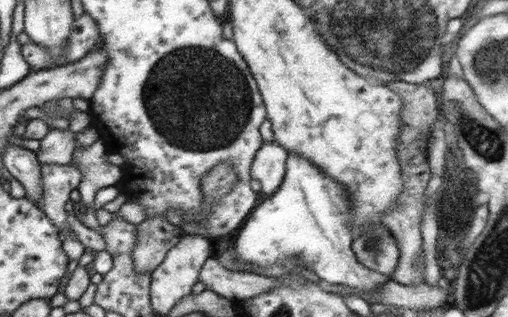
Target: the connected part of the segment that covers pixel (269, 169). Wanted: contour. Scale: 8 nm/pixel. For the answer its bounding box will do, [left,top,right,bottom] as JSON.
[250,141,289,195]

